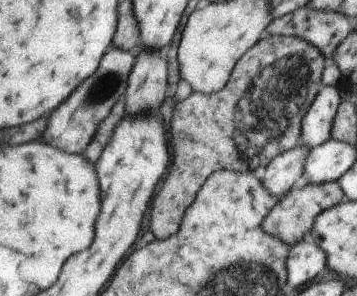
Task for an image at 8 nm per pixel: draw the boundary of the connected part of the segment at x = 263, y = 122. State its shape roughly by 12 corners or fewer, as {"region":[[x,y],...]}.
{"region":[[267,36],[226,89],[171,121],[174,163],[154,199],[180,231],[218,169],[256,171],[302,144],[322,49]]}

